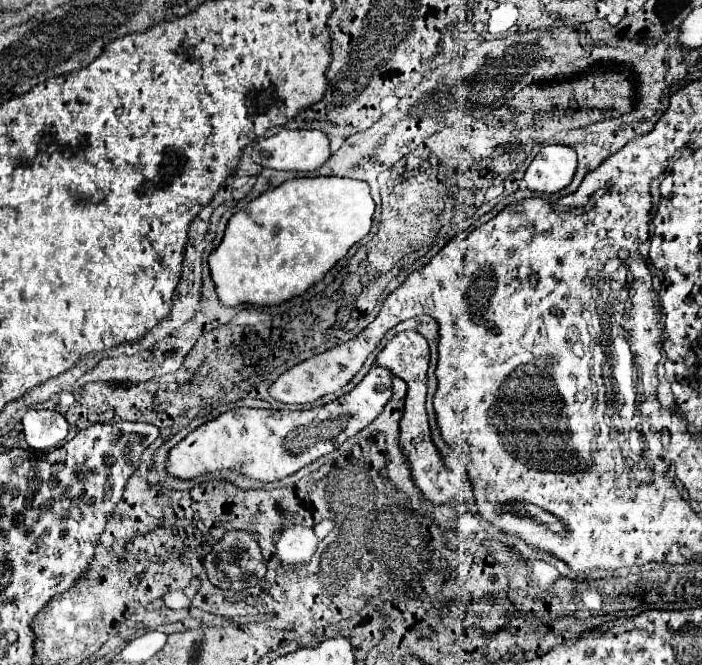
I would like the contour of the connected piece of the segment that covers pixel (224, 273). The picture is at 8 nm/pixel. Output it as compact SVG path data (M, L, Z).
M317 176L317 178L293 178L293 180L287 180L283 184L279 184L277 188L273 190L267 190L263 194L259 194L257 198L253 198L243 210L235 212L231 218L229 218L229 224L225 228L225 236L223 236L223 242L217 246L215 252L211 252L209 256L209 268L211 268L211 278L217 286L217 294L219 294L219 300L225 304L225 306L237 306L237 304L257 304L257 306L277 306L293 296L299 296L303 294L309 286L313 286L315 282L319 282L329 268L333 268L337 264L337 260L341 260L349 248L353 244L357 244L361 238L365 238L369 234L369 228L371 228L371 216L373 216L373 210L375 210L375 202L369 194L369 184L363 182L363 180L351 180L351 178L337 178L337 176Z

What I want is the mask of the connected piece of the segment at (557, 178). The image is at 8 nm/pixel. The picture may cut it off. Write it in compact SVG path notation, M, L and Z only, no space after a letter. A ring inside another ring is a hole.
M551 144L543 146L539 154L533 158L531 166L525 172L525 186L537 192L553 194L573 180L577 170L577 154L573 154L571 146Z

